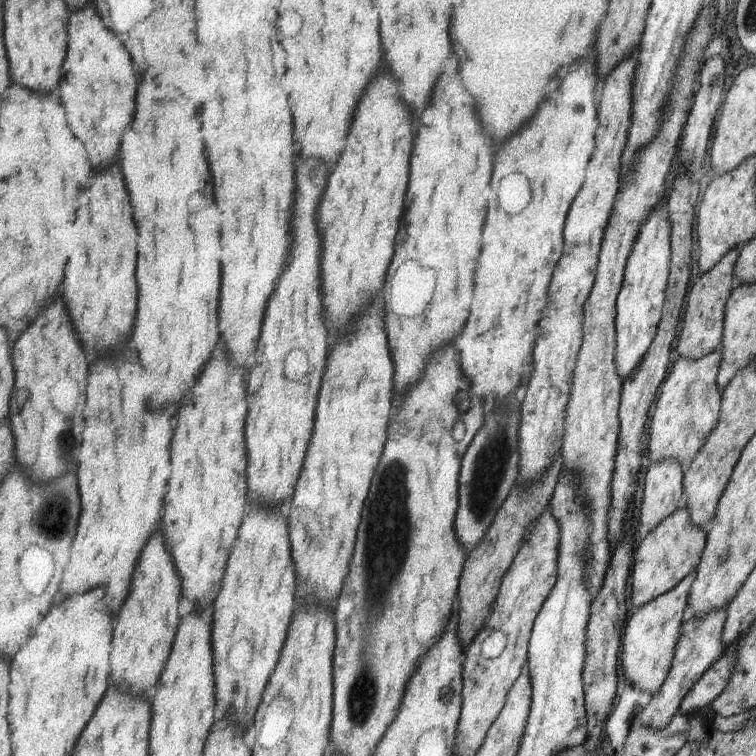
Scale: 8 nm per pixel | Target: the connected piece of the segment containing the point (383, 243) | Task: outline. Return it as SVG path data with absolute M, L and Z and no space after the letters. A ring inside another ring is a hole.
M385 70L365 90L357 106L357 114L351 124L347 138L347 150L331 174L331 186L327 186L327 198L319 206L319 222L323 222L323 240L327 242L327 258L323 258L323 292L327 294L327 326L345 330L347 322L365 306L363 302L373 300L381 294L383 278L395 256L395 240L401 228L405 212L405 194L411 174L413 154L413 112L397 96L401 92L399 80Z

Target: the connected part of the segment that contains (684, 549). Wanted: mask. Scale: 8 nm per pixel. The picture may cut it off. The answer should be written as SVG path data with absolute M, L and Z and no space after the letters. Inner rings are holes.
M680 503L679 507L675 509L673 514L668 514L665 520L661 520L653 530L650 530L648 534L643 538L635 552L632 553L632 562L630 568L631 573L631 604L633 606L643 606L650 600L661 596L664 592L671 590L680 580L683 580L685 576L691 574L693 570L696 570L697 563L700 561L703 547L705 544L705 529L699 530L697 526L691 524L689 520L689 514L683 503Z

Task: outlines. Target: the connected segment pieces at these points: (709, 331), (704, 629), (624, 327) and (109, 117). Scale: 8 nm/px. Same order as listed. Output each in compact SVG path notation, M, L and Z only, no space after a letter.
M739 247L731 248L723 254L723 258L706 272L701 274L693 284L685 300L685 312L681 327L681 335L677 340L676 352L679 358L697 360L721 347L723 310L729 293L734 287L733 265L738 256Z
M725 609L711 610L703 616L690 618L680 627L679 638L677 638L673 650L673 656L665 680L659 686L659 690L650 698L649 702L637 713L637 719L641 726L661 730L669 724L669 720L678 713L679 702L691 687L701 678L701 675L719 658L723 657L721 644L721 630L725 622Z
M655 204L647 218L641 222L637 230L637 238L631 246L623 270L621 286L614 306L615 370L621 380L627 380L629 374L637 368L645 350L657 332L665 287L669 274L670 232L669 218L661 218L661 205Z
M93 4L71 14L67 62L63 66L61 98L67 106L67 118L75 136L91 150L91 164L101 170L109 166L119 148L123 130L133 122L139 78L133 70L133 58L123 42L105 26Z

